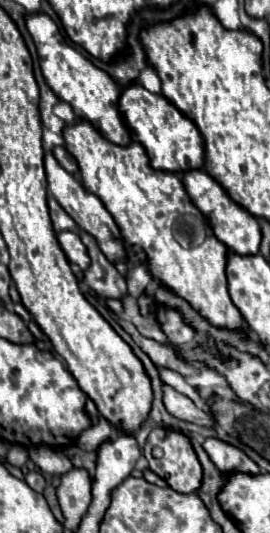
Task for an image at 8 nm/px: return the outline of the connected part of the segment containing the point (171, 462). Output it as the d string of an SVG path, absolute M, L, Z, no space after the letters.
M156 425L158 429L152 429L146 445L144 445L144 457L150 463L150 469L160 475L174 491L180 493L194 493L202 483L202 467L200 461L192 449L192 443L186 433L176 429L164 429L164 425Z

